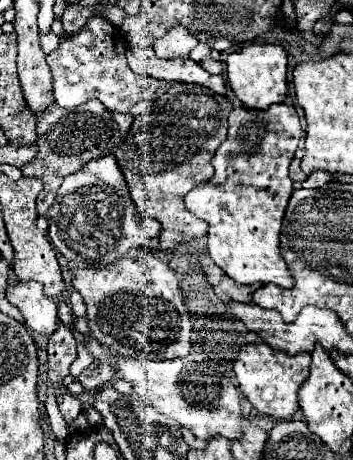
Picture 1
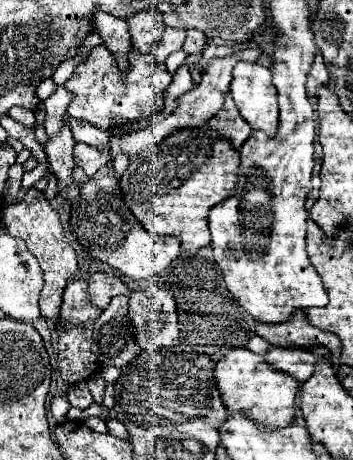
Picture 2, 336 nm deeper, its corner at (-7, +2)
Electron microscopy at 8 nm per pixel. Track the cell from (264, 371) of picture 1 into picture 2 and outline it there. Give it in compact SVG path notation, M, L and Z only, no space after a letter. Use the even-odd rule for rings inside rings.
M236 347L220 357L214 373L216 373L218 391L220 391L222 401L230 415L236 411L244 411L258 425L264 425L268 429L286 427L294 421L296 395L298 395L300 383L296 379L292 379L290 375L284 375L282 371L268 367L264 363L262 355L256 355L246 347Z

